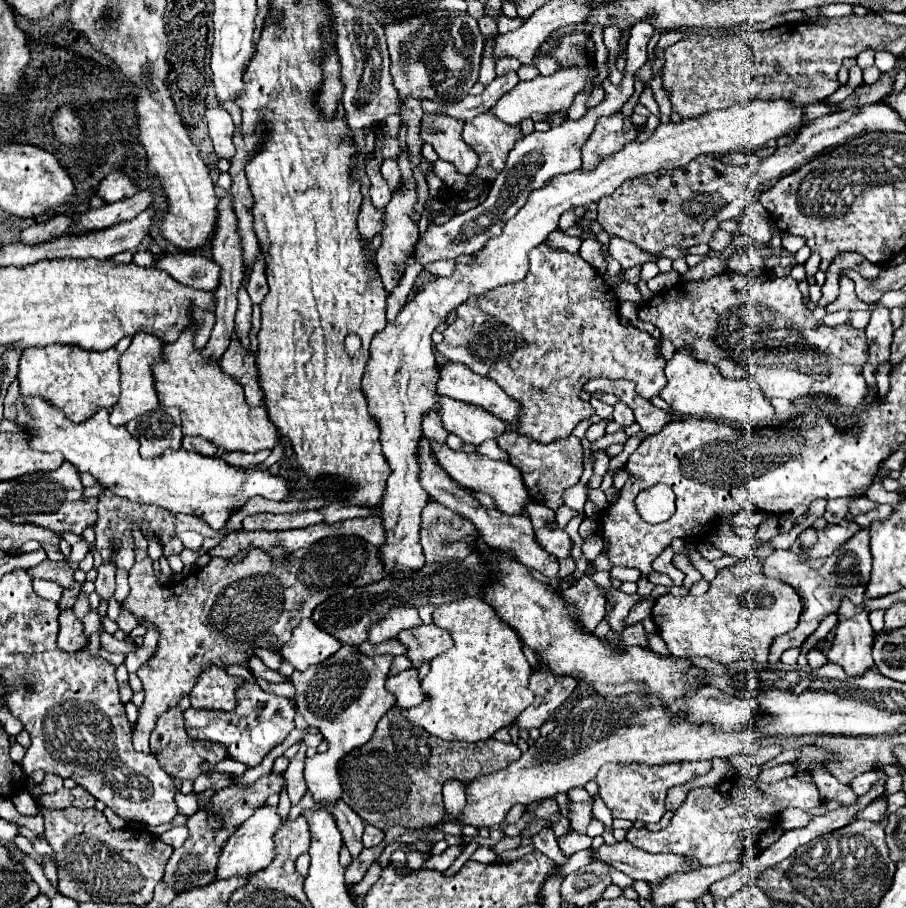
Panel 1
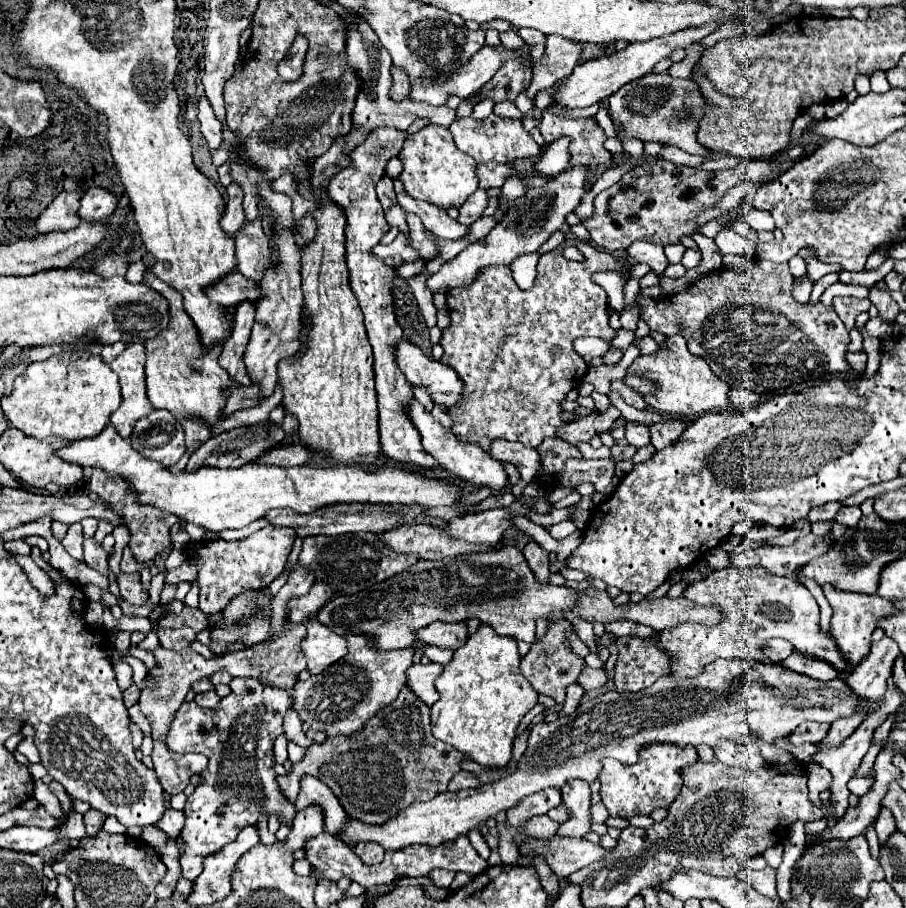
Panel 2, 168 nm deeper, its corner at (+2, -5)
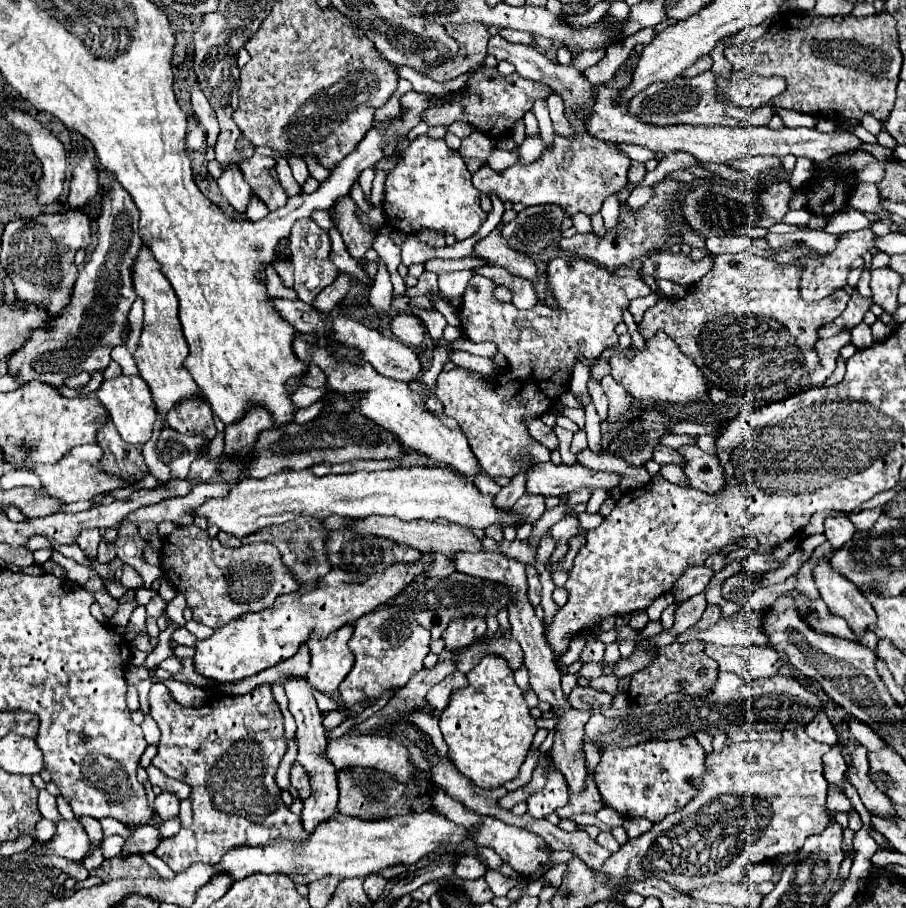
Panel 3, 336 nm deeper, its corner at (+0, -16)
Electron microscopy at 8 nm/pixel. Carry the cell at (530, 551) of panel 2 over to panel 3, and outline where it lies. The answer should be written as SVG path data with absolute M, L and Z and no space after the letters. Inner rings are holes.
M526 566L526 576L528 576L528 598L530 598L530 603L536 607L540 604L539 588L541 588L540 578L538 578L536 568Z

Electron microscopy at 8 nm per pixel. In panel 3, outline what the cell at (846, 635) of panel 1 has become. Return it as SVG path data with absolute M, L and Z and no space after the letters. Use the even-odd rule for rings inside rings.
M820 558L816 562L812 576L830 612L846 618L854 632L866 632L866 628L874 622L874 608L864 598L864 594L850 580L834 572L828 558Z

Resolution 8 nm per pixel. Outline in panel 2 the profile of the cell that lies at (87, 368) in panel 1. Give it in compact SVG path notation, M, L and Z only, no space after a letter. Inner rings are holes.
M78 351L78 353L58 353L52 355L46 361L36 361L26 367L26 371L16 377L14 389L8 397L2 397L2 409L10 421L12 427L32 435L32 437L66 437L66 439L84 439L94 437L94 433L100 433L104 425L110 423L110 415L114 409L120 407L120 385L116 373L110 369L108 363L102 361L100 355L90 351Z

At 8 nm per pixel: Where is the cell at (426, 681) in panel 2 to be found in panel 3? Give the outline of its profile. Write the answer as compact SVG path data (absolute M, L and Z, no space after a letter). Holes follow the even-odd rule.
M454 672L450 676L446 676L442 682L438 682L428 694L426 694L426 702L436 710L436 712L442 712L448 702L450 702L450 694L458 688L466 688L466 674L462 672Z

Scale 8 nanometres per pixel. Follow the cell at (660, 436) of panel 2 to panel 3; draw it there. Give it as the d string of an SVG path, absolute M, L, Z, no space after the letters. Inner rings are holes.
M682 446L678 448L682 456L686 456L684 474L690 480L692 488L698 488L706 494L718 494L726 486L724 468L716 456L706 454L698 446Z

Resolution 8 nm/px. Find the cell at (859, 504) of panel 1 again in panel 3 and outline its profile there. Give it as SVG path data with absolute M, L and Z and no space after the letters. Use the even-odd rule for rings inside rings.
M846 516L824 520L824 534L834 550L840 550L854 536L854 532L854 524Z

